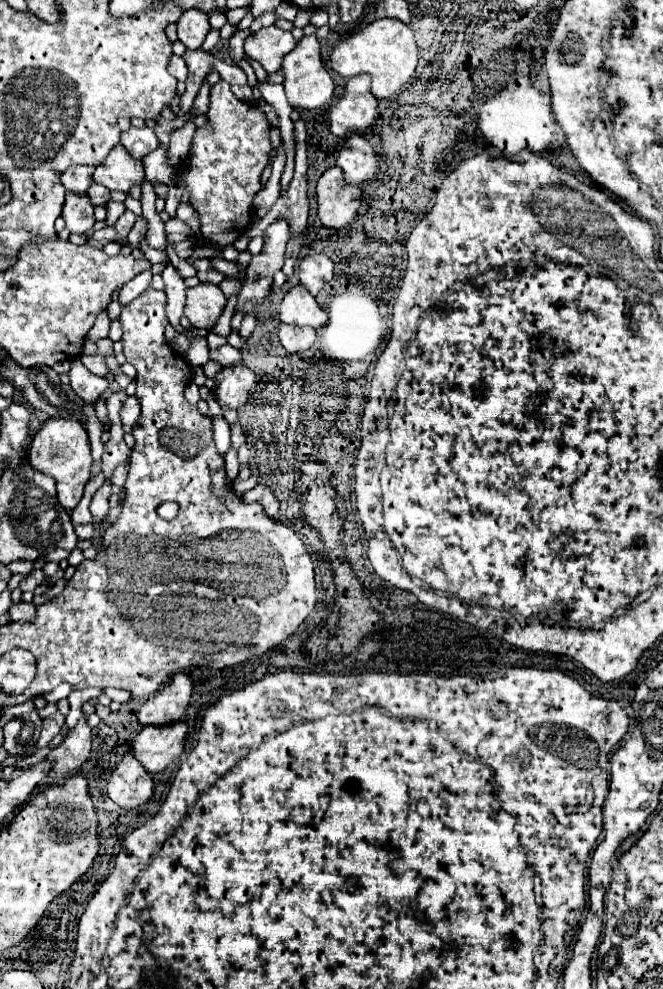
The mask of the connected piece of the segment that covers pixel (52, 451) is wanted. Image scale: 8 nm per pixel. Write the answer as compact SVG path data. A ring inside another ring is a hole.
M49 418L31 436L31 442L27 448L27 460L31 468L55 478L57 498L65 510L71 510L79 504L83 496L83 488L89 482L89 472L91 472L91 462L93 462L91 448L89 448L89 436L83 424L71 418Z

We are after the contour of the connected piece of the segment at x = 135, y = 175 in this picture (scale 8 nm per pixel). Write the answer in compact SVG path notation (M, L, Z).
M117 144L103 160L103 164L95 166L93 174L93 182L119 192L127 192L133 186L143 186L143 180L145 180L143 164L131 158L123 144Z

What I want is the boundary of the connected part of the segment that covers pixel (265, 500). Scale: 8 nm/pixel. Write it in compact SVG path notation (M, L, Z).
M261 484L255 486L253 490L245 492L241 498L243 498L243 502L257 502L257 504L261 504L269 518L275 518L277 512L279 512L279 500L275 498L275 494L269 488L263 488Z

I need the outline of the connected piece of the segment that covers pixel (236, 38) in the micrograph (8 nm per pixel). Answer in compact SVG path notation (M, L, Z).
M237 30L233 36L231 36L231 40L229 40L229 56L231 56L231 60L235 62L235 64L239 64L243 58L245 58L245 52L243 52L243 42L245 42L245 38L249 36L251 32L249 30Z

